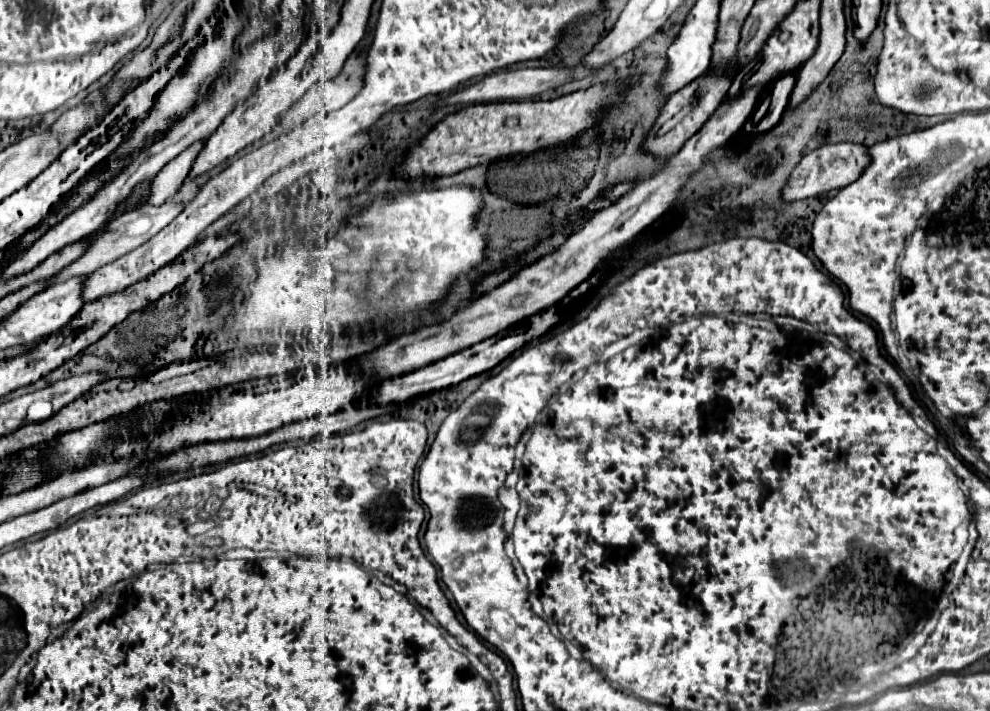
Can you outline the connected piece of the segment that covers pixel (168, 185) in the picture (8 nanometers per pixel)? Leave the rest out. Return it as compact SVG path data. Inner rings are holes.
M205 140L195 142L187 150L183 150L183 154L179 154L171 162L167 162L167 166L163 166L163 170L159 170L159 174L155 176L155 190L151 190L151 198L147 198L147 202L143 202L143 206L147 206L147 204L161 206L169 198L173 198L177 194L177 190L183 186L183 182L189 178L191 166L203 146L205 146Z

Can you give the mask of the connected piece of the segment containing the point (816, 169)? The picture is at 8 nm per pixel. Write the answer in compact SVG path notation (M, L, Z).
M833 144L833 146L821 146L813 152L809 152L799 164L797 168L791 172L785 188L783 188L783 198L787 202L791 200L803 200L809 196L817 196L829 190L841 190L847 184L855 182L861 172L867 168L867 164L871 164L871 156L867 146L863 144Z

